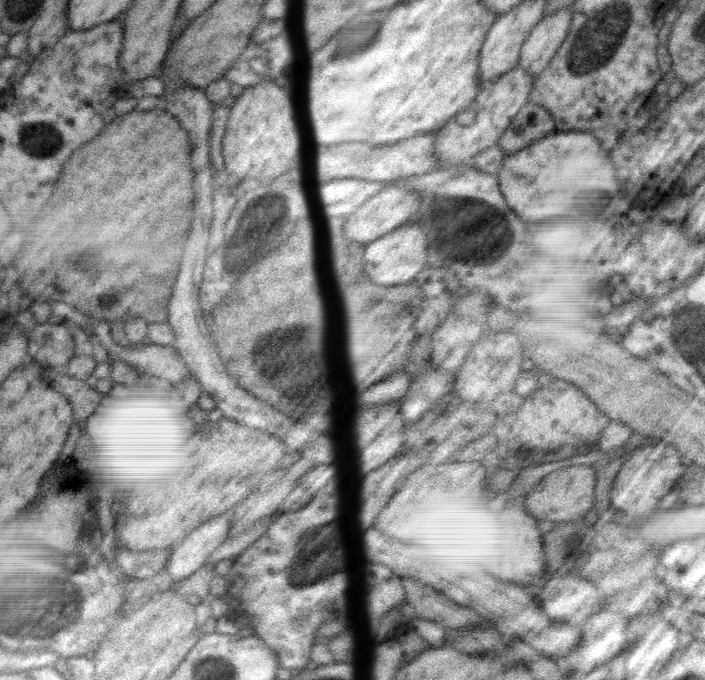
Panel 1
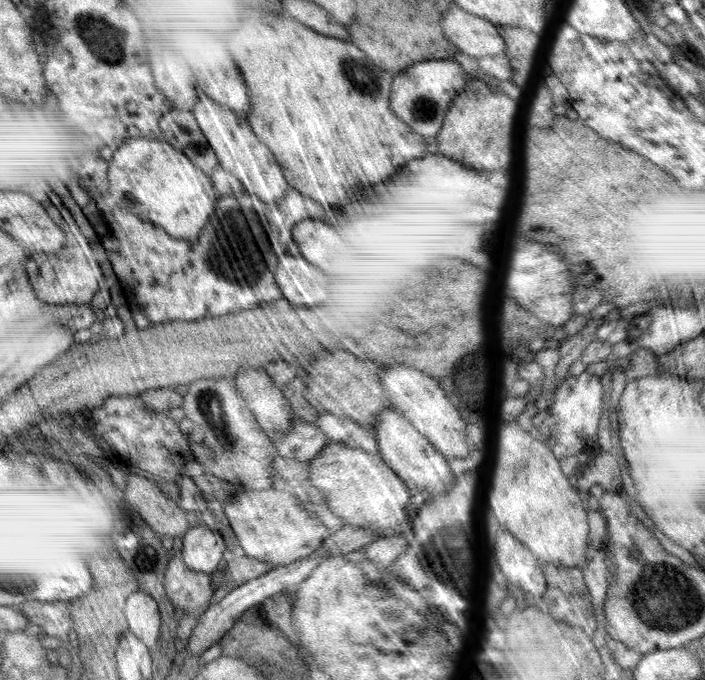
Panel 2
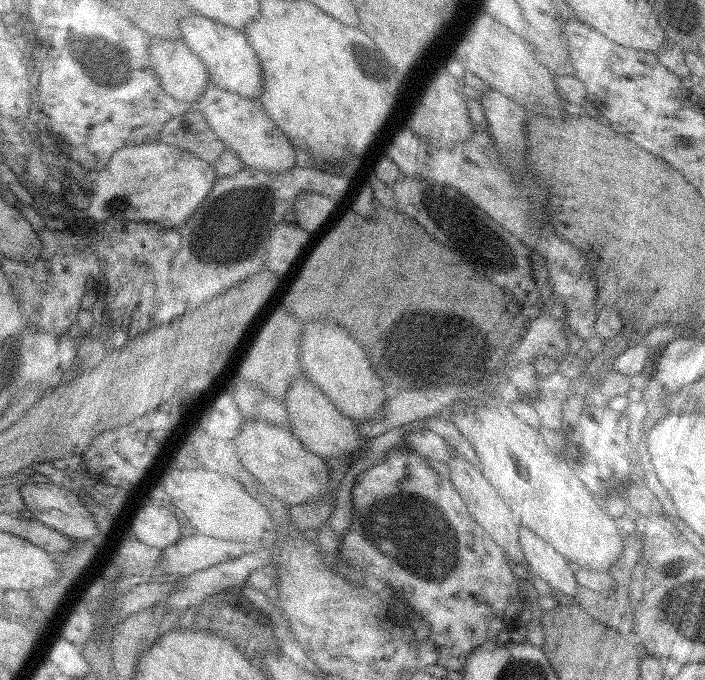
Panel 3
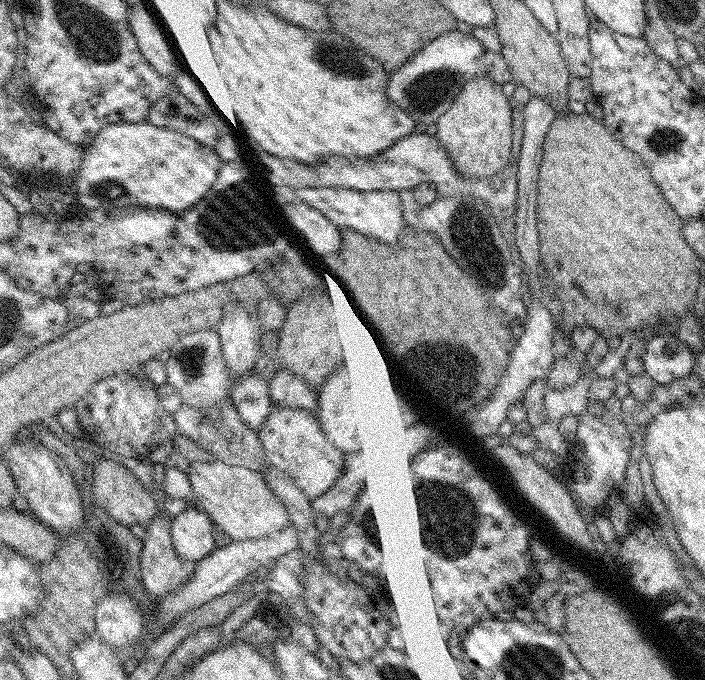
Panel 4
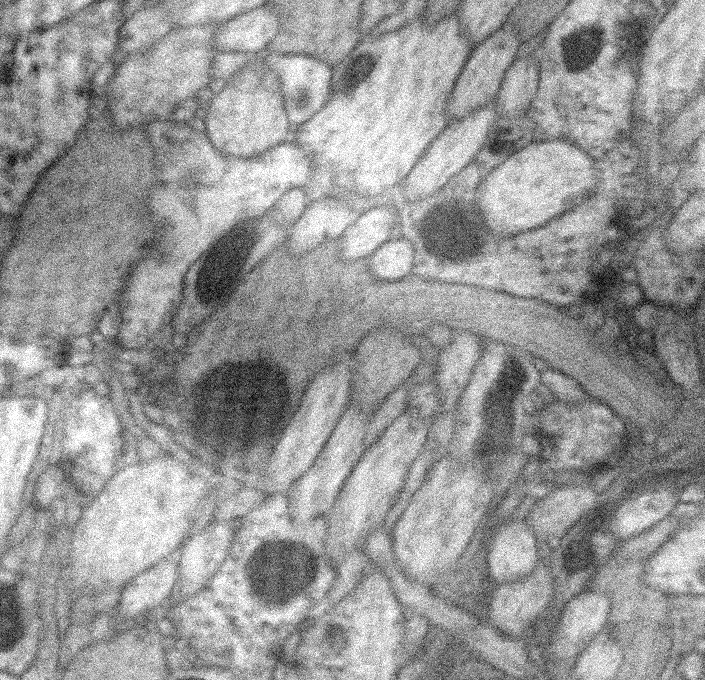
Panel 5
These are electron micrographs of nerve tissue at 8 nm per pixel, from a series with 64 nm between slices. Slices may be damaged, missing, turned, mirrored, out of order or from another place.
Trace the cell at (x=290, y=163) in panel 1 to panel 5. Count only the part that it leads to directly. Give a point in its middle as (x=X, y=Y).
(x=251, y=118)

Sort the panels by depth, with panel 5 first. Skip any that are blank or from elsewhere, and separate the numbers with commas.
5, 2, 3, 4, 1

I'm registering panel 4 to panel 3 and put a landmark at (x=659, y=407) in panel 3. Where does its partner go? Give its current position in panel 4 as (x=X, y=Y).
(x=656, y=403)

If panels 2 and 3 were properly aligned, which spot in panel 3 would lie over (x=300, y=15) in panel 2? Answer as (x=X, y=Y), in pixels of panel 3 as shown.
(x=320, y=7)

